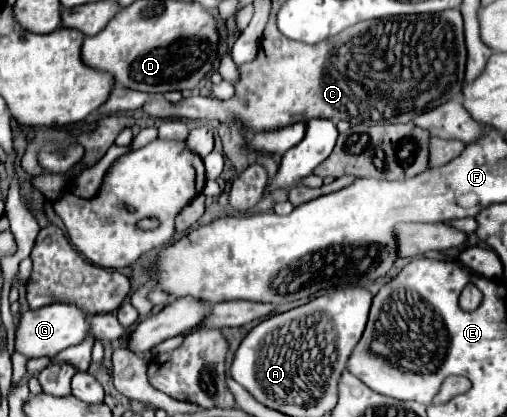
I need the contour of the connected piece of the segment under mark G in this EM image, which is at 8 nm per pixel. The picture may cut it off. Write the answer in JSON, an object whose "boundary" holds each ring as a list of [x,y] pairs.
{"boundary":[[[56,302],[56,304],[42,306],[38,310],[26,310],[22,314],[16,330],[16,350],[22,352],[26,358],[34,358],[34,356],[54,358],[60,350],[84,342],[86,334],[90,334],[90,320],[86,310],[74,304]]]}

